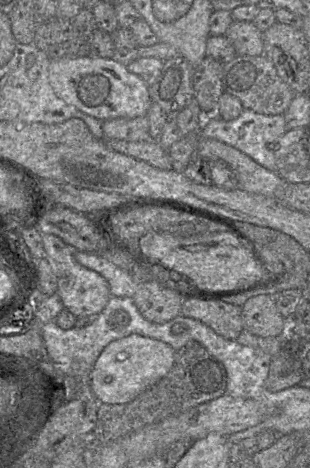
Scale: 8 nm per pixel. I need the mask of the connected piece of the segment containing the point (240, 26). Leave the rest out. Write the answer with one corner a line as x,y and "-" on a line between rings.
233,21
225,36
232,43
237,56
264,55
263,32
251,21

